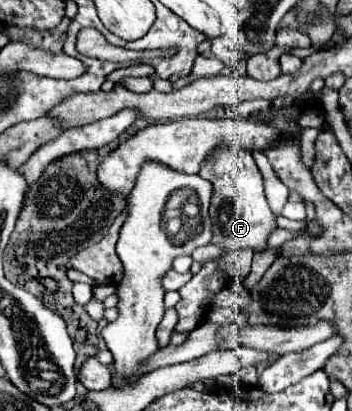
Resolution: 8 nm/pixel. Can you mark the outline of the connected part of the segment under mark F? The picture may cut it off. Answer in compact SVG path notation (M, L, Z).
M221 149L213 157L209 157L207 165L203 165L199 175L211 181L213 185L213 197L209 207L209 217L213 223L211 243L221 247L223 251L239 251L239 249L251 249L255 253L265 251L267 239L277 229L277 223L273 211L267 205L263 177L251 153Z

